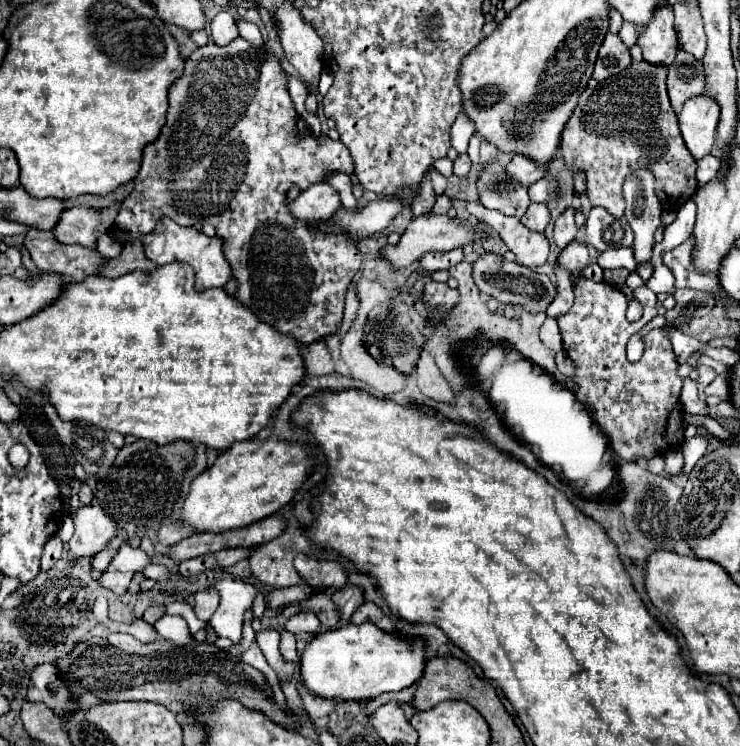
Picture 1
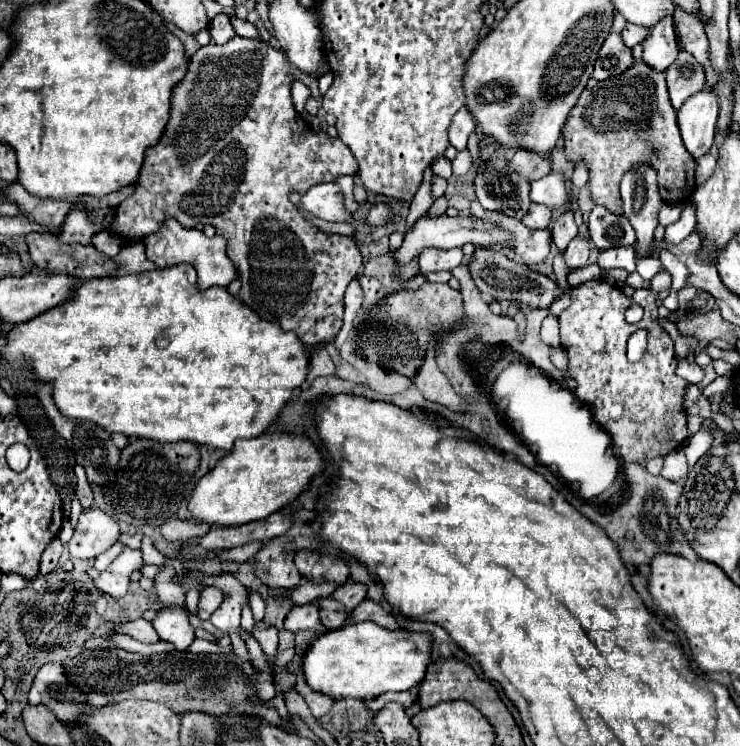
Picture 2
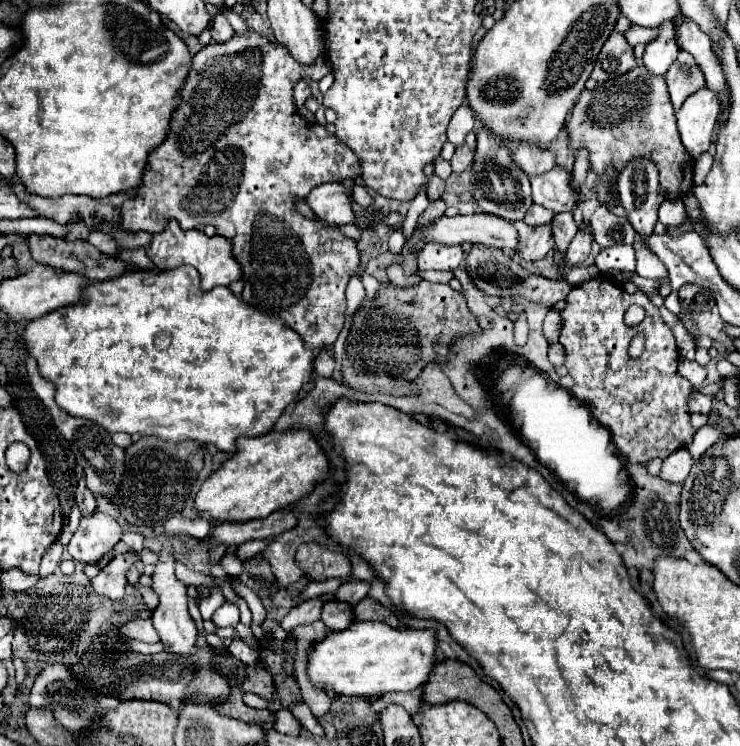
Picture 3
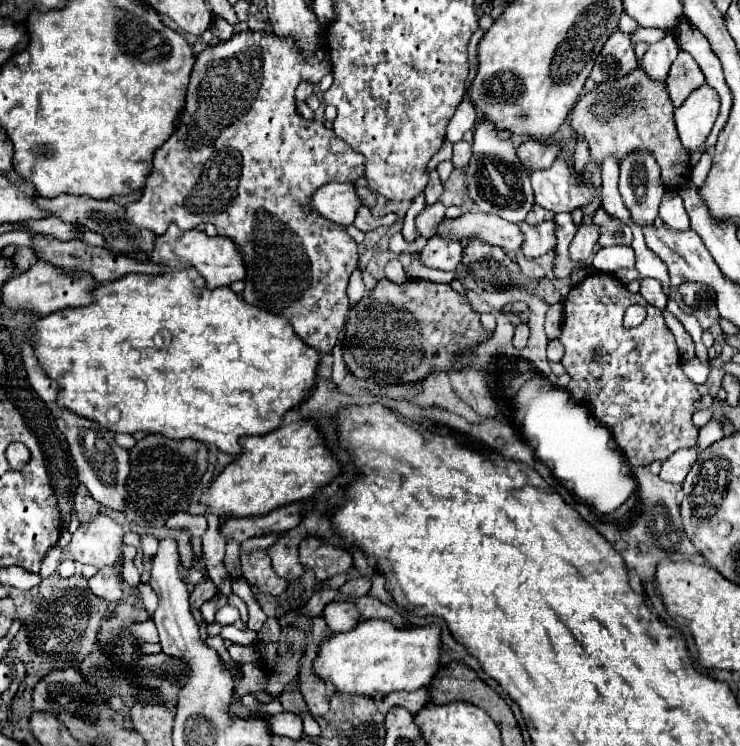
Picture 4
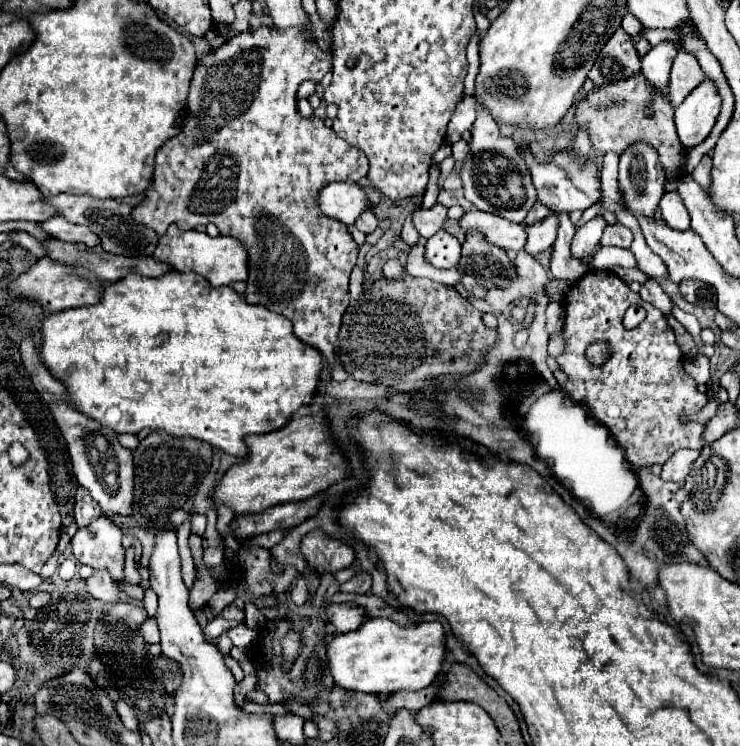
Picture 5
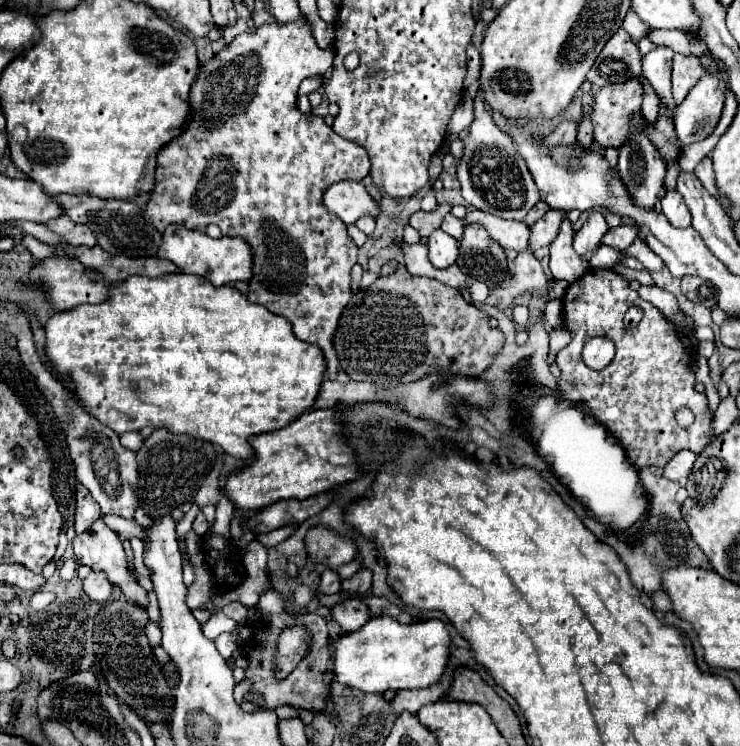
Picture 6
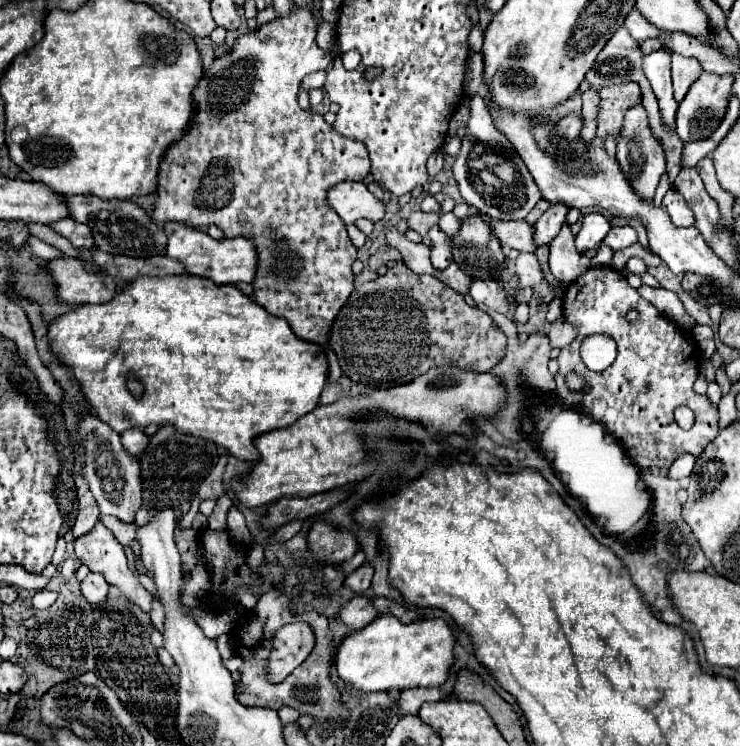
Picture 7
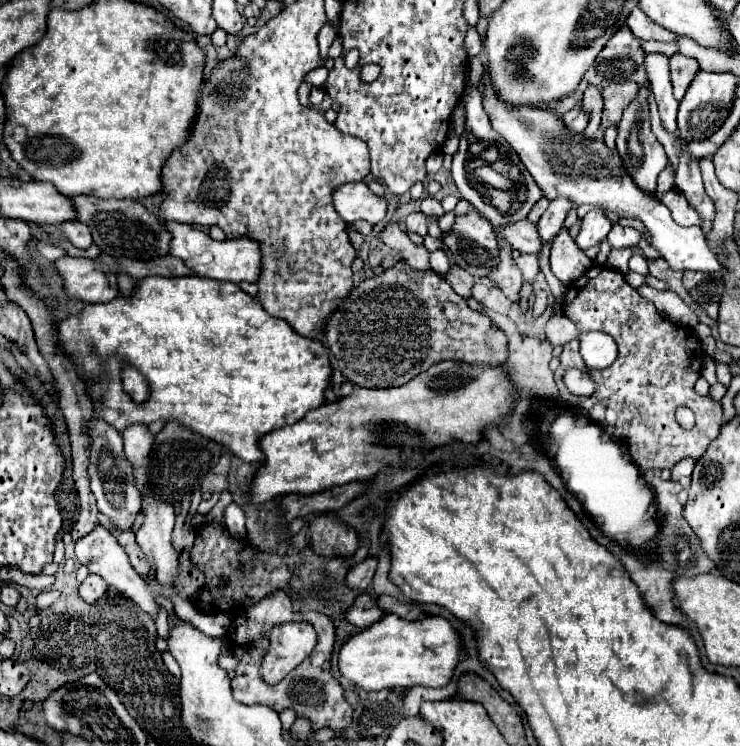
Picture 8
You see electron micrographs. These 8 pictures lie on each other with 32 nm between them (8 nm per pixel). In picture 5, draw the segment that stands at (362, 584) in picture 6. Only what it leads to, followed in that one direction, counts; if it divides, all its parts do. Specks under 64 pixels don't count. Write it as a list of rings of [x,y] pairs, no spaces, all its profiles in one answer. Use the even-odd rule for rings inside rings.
[[[358,572],[354,574],[348,582],[344,582],[340,586],[342,592],[350,592],[350,594],[366,594],[372,586],[372,576],[368,572]]]

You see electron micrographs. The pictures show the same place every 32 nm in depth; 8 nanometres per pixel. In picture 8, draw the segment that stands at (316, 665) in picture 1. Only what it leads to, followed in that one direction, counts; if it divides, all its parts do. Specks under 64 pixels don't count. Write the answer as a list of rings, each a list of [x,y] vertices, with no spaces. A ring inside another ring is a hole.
[[[386,614],[370,628],[356,632],[342,646],[340,674],[360,688],[412,688],[412,686],[446,686],[460,662],[460,636],[452,624],[442,616],[428,616],[422,620],[402,620]]]

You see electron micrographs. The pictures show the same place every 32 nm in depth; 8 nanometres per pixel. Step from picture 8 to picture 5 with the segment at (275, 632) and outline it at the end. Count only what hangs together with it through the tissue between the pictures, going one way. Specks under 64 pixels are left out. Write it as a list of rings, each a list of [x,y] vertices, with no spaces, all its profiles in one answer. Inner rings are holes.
[[[288,632],[288,634],[282,638],[282,666],[284,666],[286,672],[288,672],[288,670],[292,668],[292,664],[296,662],[300,648],[302,648],[302,640],[300,640],[300,634],[298,634],[298,632]]]

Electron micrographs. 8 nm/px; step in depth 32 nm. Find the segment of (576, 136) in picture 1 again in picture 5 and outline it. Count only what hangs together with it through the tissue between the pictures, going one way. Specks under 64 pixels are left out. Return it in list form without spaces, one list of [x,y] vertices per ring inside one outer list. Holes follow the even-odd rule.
[[[642,74],[616,82],[616,84],[600,86],[594,92],[590,92],[582,102],[578,102],[576,124],[588,128],[590,142],[592,142],[592,148],[596,150],[598,158],[602,158],[610,150],[620,154],[632,142],[644,140],[644,142],[652,144],[652,148],[658,150],[660,164],[664,166],[666,174],[672,170],[676,170],[678,174],[684,172],[682,170],[684,148],[682,148],[676,128],[674,128],[674,108],[666,100],[664,94],[656,92],[656,88],[652,88],[652,84],[648,84],[648,80],[644,80]],[[648,98],[654,98],[654,116],[646,116],[646,112],[644,112],[644,104]]]

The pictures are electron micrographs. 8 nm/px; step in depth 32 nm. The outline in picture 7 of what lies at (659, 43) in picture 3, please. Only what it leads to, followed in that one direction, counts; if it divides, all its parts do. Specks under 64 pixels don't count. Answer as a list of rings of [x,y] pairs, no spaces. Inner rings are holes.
[[[656,50],[648,56],[644,56],[644,74],[648,76],[652,90],[658,98],[662,122],[668,124],[670,130],[676,128],[674,118],[676,118],[676,108],[678,102],[672,96],[672,80],[670,80],[670,56],[664,50]]]

